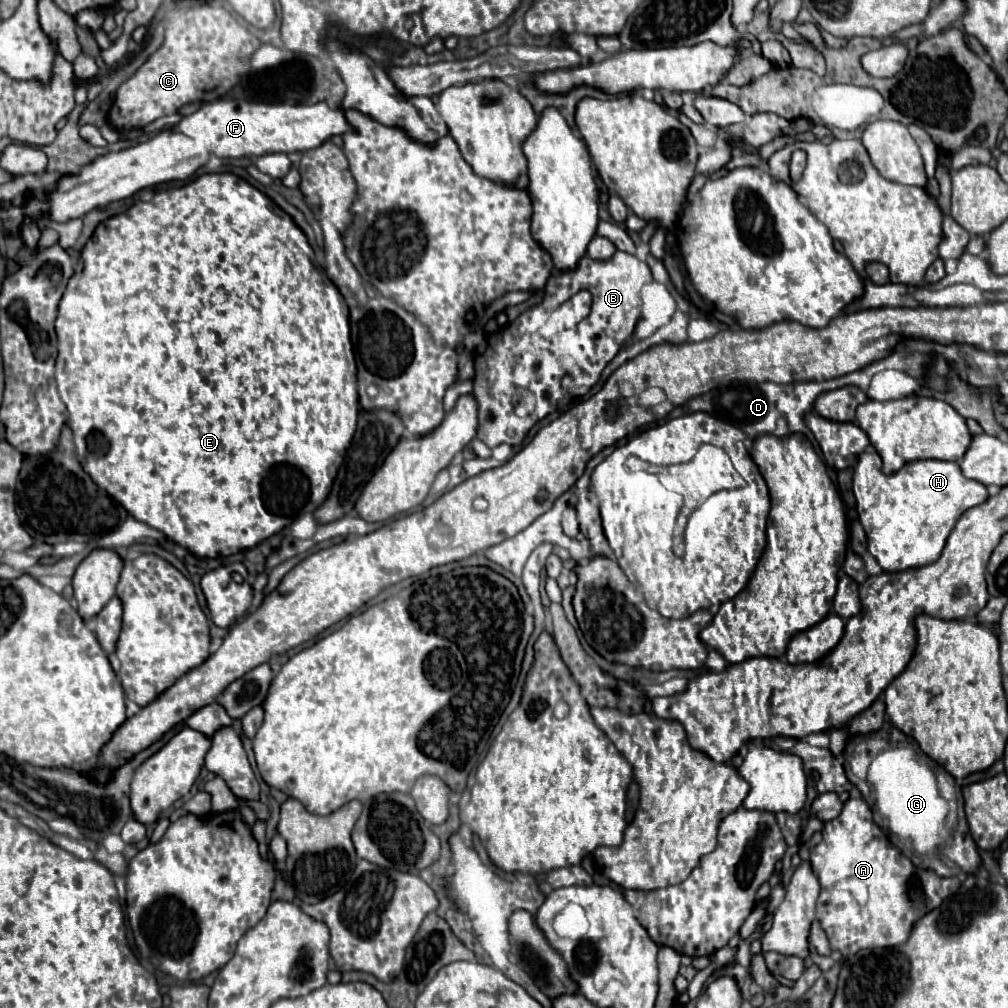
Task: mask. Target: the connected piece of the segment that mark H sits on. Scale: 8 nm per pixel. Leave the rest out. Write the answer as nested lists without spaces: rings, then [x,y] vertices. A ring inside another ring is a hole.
[[[872,448],[858,456],[852,489],[860,524],[868,536],[868,550],[886,572],[920,568],[938,560],[956,520],[970,508],[988,500],[984,484],[962,476],[956,462],[916,460],[896,474],[882,474],[882,462]]]

